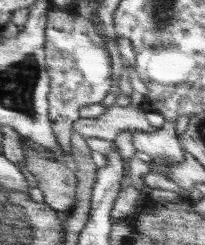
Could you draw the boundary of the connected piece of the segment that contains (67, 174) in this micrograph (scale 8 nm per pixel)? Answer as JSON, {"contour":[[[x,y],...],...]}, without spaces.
{"contour":[[[22,141],[19,145],[25,153],[25,166],[35,176],[39,190],[43,193],[43,203],[53,206],[57,211],[70,211],[76,202],[76,173],[61,161],[37,156]]]}

